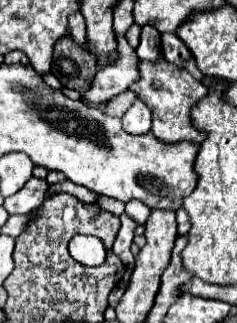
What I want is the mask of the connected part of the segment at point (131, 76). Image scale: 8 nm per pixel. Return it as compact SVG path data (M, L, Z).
M117 36L117 44L121 48L121 64L99 68L93 76L93 84L89 90L81 94L81 98L89 104L103 104L109 102L119 92L127 90L133 80L137 80L137 54L127 44L125 36Z

